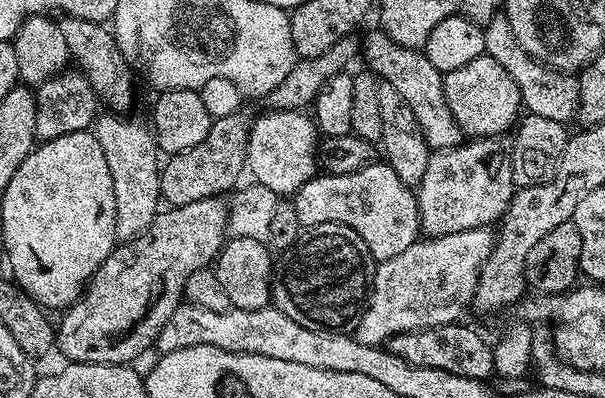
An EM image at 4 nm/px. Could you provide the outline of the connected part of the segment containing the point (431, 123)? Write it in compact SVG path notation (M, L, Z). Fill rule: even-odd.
M375 30L367 34L366 41L361 41L360 56L363 61L366 59L365 67L369 71L379 80L392 82L392 86L396 86L404 102L412 106L412 114L416 114L416 122L431 149L454 148L457 144L463 143L462 128L456 122L456 118L452 118L446 105L442 85L443 73L438 72L436 66L432 66L432 62L428 62L425 51L400 46L400 42L392 42L392 38L388 38L386 32Z

